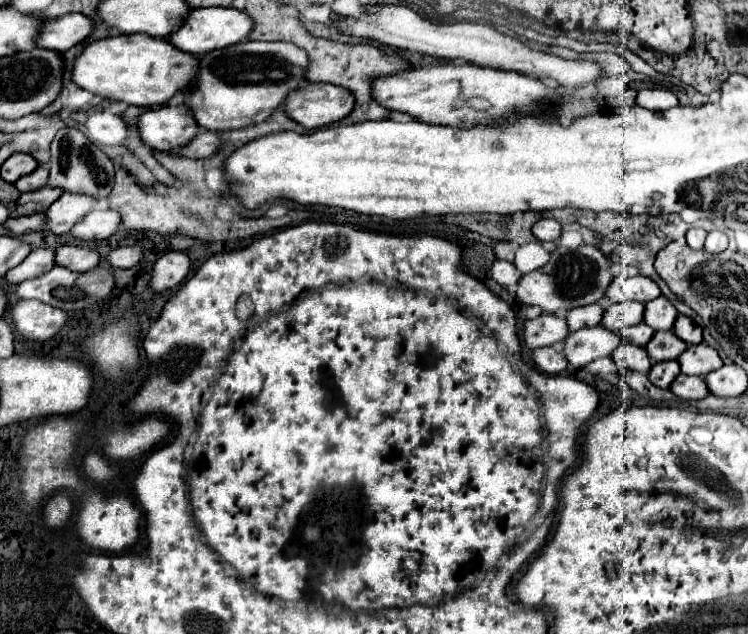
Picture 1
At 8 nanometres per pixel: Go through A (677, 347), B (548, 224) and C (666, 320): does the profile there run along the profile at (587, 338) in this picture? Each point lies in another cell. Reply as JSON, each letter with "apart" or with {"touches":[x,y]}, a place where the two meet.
{"A":"apart","B":"apart","C":"apart"}

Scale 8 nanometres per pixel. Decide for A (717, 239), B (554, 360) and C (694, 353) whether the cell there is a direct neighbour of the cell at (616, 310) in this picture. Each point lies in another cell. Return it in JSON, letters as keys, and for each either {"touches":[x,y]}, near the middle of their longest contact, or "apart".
{"A":"apart","B":"apart","C":"apart"}

